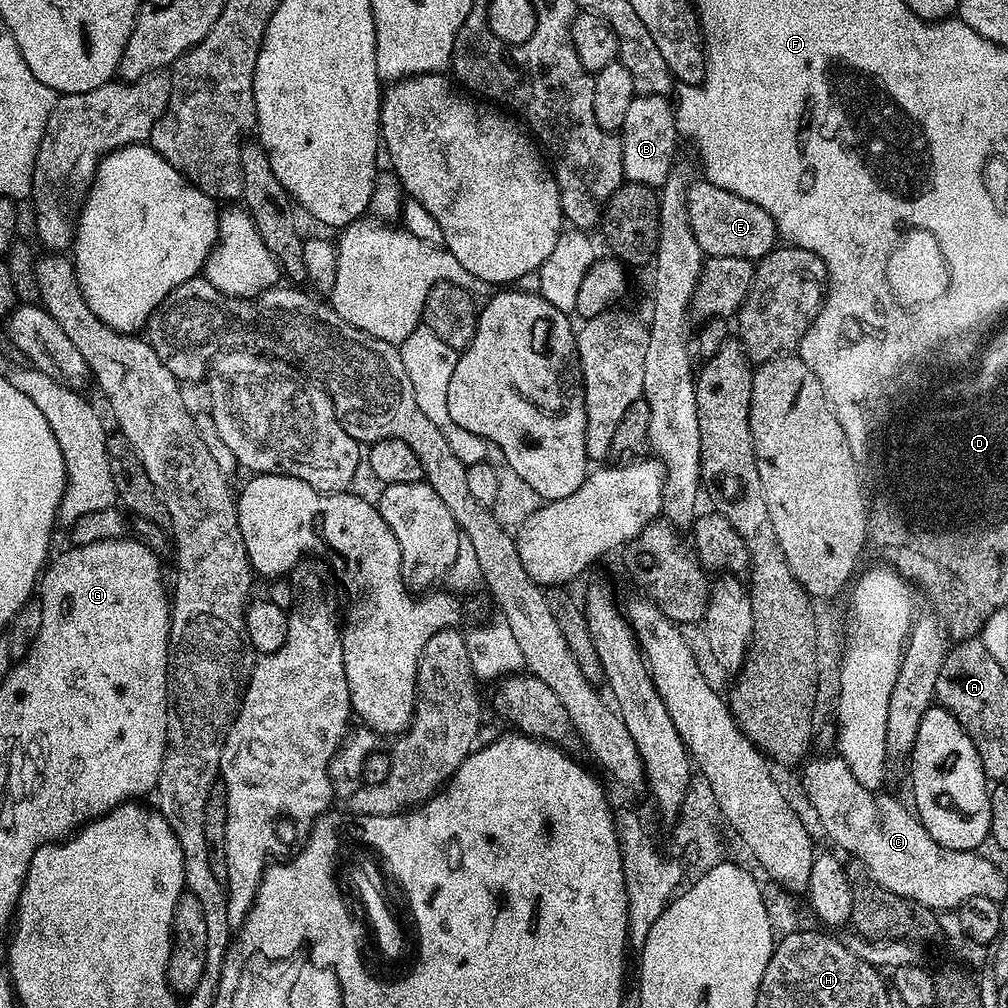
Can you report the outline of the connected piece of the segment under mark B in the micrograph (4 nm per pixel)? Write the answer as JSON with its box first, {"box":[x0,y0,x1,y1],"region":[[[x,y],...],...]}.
{"box":[620,94,678,188],"region":[[[638,94],[626,110],[620,137],[623,142],[623,172],[629,183],[660,188],[672,172],[672,166],[676,162],[674,148],[678,125],[675,109],[669,102],[665,96]]]}

